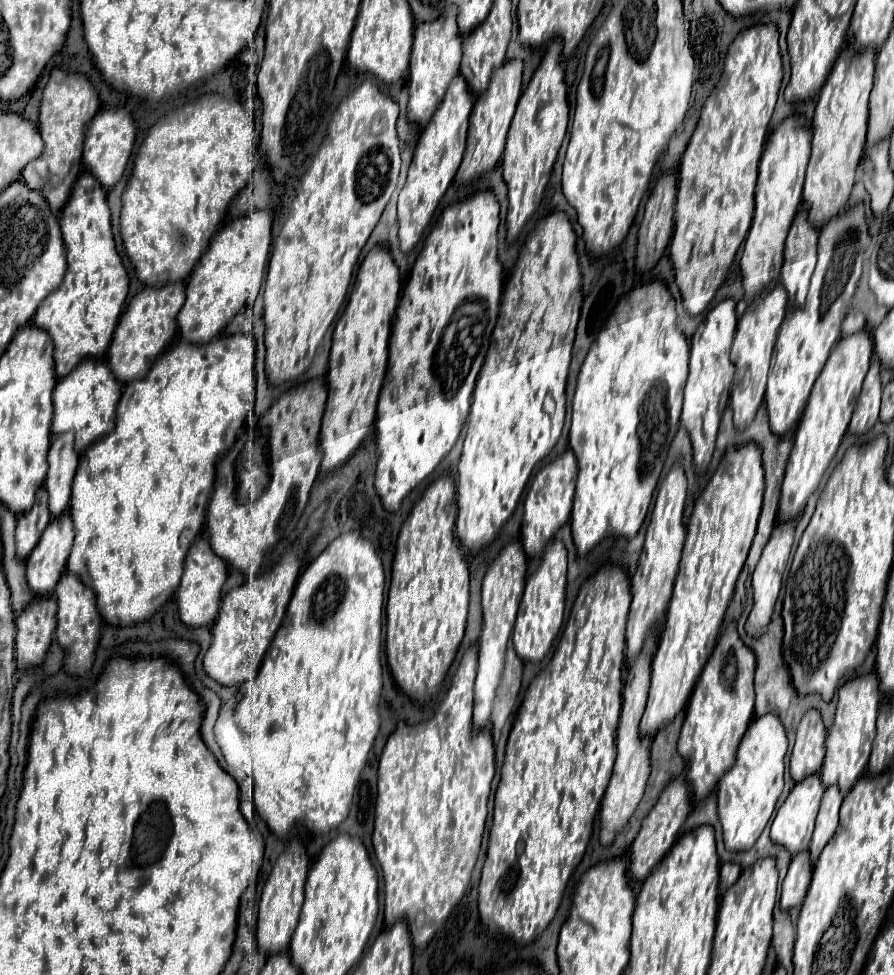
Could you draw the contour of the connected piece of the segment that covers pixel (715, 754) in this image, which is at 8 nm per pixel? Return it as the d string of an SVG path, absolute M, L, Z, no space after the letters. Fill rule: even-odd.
M730 623L718 643L690 695L686 707L686 719L678 739L678 753L688 763L688 781L692 785L694 799L706 799L706 795L716 787L720 777L732 767L738 743L752 721L754 711L754 671L756 657L742 643L736 631L736 623ZM734 665L734 677L726 675L726 667Z

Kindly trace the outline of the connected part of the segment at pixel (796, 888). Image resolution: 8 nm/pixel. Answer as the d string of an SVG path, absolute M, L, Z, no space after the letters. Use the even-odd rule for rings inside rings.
M800 851L798 855L792 857L788 873L782 881L782 891L780 891L780 907L788 911L790 907L800 907L808 885L812 879L812 863L808 859L808 851Z

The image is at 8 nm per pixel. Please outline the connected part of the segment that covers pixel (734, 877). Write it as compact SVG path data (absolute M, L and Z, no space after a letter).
M722 863L722 867L720 867L720 893L726 893L726 889L738 881L740 871L742 869L738 863Z

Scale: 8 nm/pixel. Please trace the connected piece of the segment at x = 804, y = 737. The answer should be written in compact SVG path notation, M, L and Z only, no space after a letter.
M808 711L796 729L796 743L790 755L790 775L794 781L802 781L820 769L826 751L824 741L826 729L820 713Z

